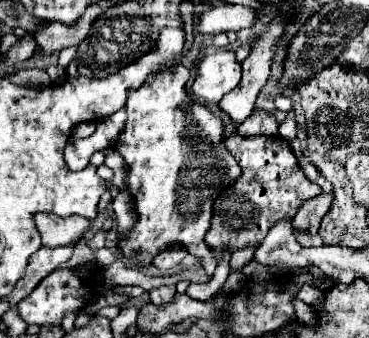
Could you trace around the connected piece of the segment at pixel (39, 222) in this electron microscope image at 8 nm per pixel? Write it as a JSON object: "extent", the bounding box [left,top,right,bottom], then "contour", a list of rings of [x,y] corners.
{"extent":[34,213,90,247],"contour":[[[36,213],[34,225],[42,237],[44,247],[62,247],[62,245],[72,245],[78,239],[82,239],[90,221],[78,215],[58,217],[50,213]]]}

